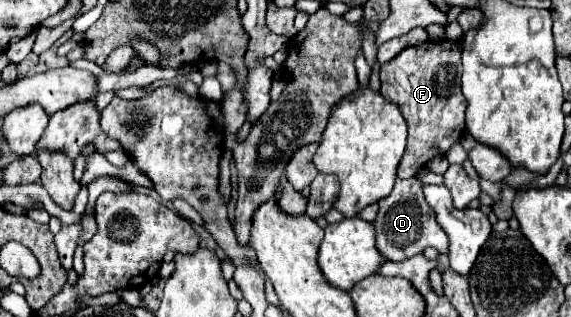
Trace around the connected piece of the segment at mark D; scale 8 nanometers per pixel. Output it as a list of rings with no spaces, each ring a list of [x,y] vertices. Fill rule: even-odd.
[[[396,179],[396,185],[392,193],[382,199],[378,217],[374,221],[376,227],[376,243],[380,253],[388,261],[404,261],[418,253],[422,253],[426,247],[436,247],[438,253],[448,253],[448,239],[446,233],[438,227],[438,221],[434,219],[434,211],[430,211],[430,205],[426,205],[426,199],[422,195],[422,183],[412,179]]]

